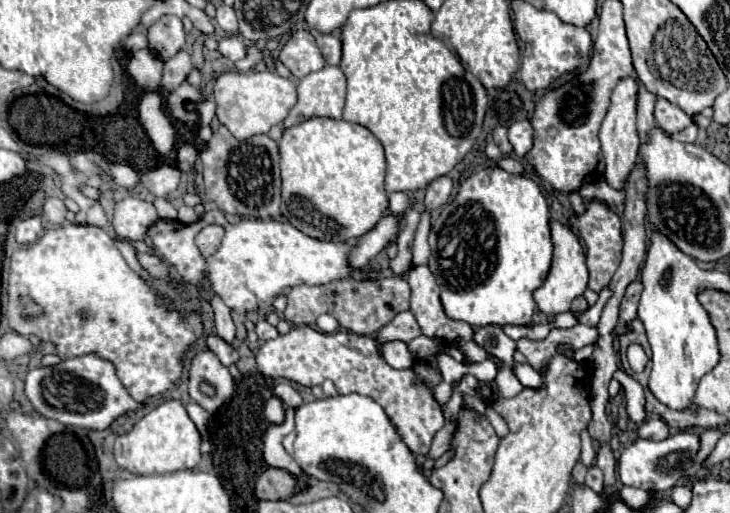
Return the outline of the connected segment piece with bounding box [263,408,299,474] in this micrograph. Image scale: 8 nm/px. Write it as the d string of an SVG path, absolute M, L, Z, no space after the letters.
M287 408L285 410L285 422L283 424L271 424L265 432L265 438L263 438L263 458L269 466L273 468L283 468L291 474L297 474L299 466L291 462L291 456L285 452L283 448L283 438L293 430L295 426L295 420L293 420L293 414L295 410L293 408Z

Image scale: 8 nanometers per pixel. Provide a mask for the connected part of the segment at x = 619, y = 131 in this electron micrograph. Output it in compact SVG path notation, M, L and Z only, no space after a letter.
M633 76L621 78L619 84L615 86L613 94L611 94L611 106L607 110L607 116L601 124L599 130L599 140L601 140L601 148L605 154L605 180L613 186L613 188L623 188L629 172L635 166L637 160L637 150L639 150L639 136L637 136L637 80Z

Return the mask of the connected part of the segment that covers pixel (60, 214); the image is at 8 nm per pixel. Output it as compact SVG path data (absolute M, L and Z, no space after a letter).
M47 198L45 204L43 204L43 208L45 208L45 216L47 216L47 220L51 224L63 224L67 220L65 218L67 208L65 208L63 200L59 200L59 198Z

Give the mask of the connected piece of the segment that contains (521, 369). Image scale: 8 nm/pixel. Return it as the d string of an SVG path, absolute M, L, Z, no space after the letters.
M517 364L517 370L515 370L519 382L523 386L529 386L529 388L539 388L541 386L541 376L537 370L533 370L529 364Z

